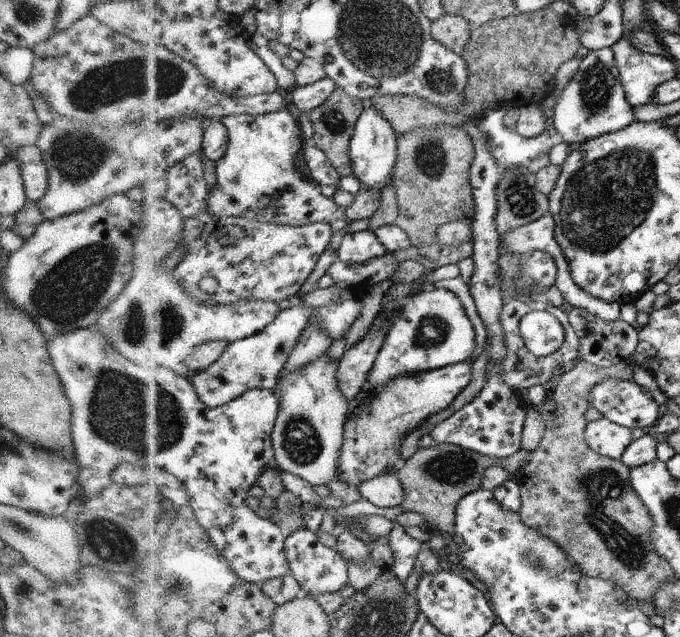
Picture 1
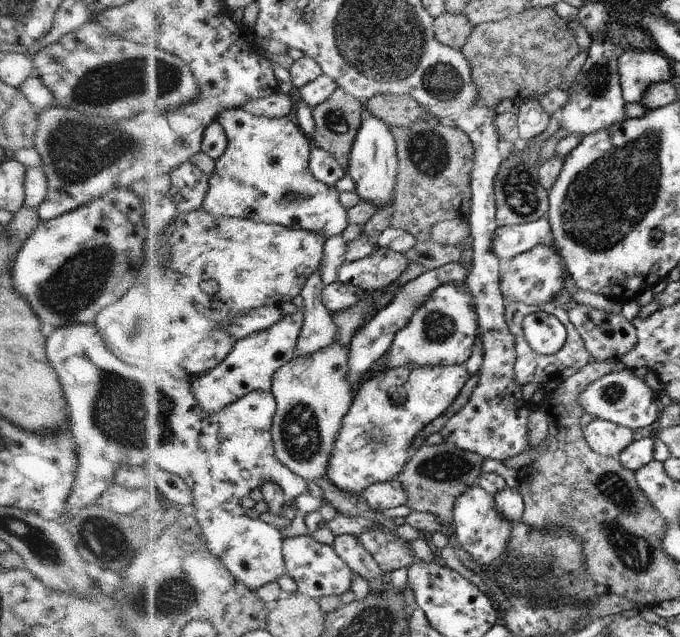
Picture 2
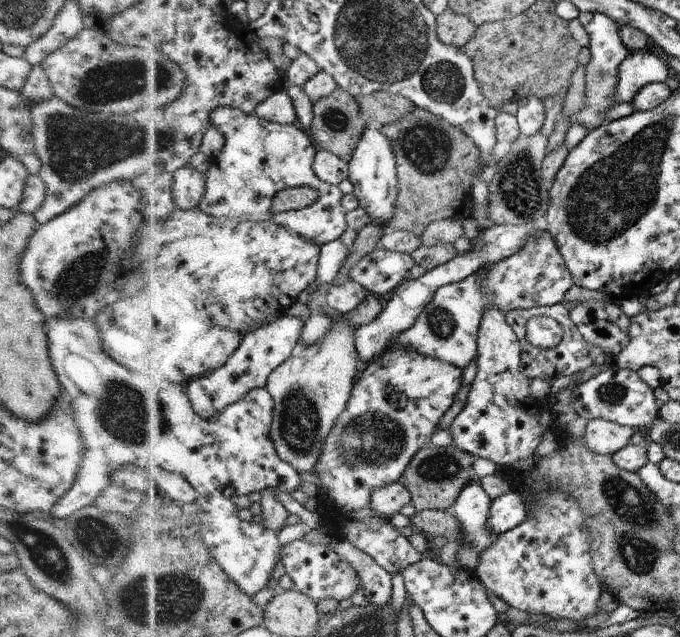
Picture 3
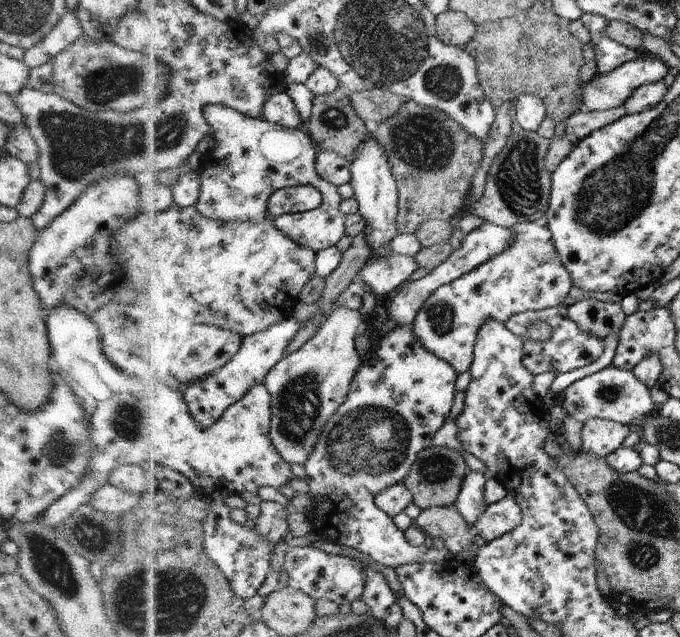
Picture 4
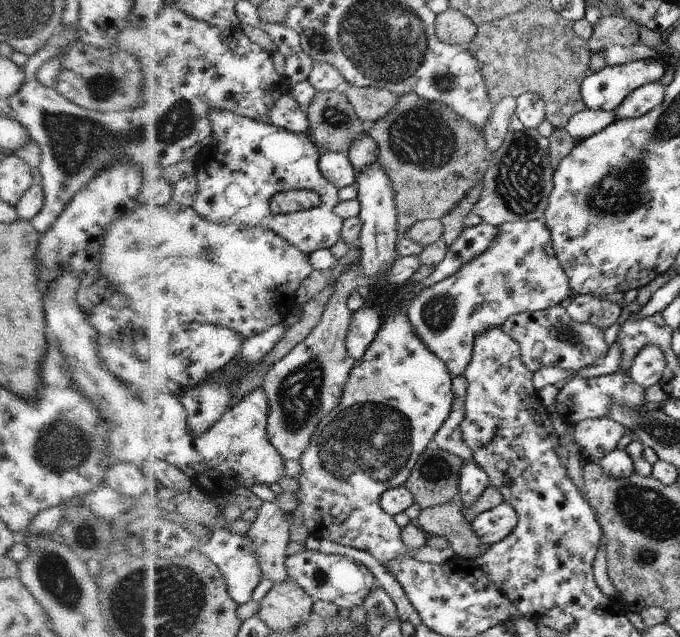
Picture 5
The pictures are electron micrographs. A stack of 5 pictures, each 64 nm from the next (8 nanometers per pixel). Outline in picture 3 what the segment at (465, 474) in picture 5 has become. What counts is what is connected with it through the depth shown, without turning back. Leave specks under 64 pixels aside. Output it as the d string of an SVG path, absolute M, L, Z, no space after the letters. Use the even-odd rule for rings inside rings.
M474 476L449 509L462 524L462 541L470 544L479 554L500 536L487 530L490 506L489 493L484 491L480 479Z

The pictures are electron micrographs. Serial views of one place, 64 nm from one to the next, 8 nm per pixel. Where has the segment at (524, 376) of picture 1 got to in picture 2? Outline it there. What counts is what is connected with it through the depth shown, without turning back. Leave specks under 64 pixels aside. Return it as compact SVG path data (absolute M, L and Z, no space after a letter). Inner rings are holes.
M506 303L505 305L505 319L513 335L515 336L515 349L518 352L517 362L515 363L515 379L522 384L528 384L529 382L537 382L538 384L548 384L550 380L558 380L562 382L569 376L572 376L575 372L578 372L586 363L592 362L591 356L587 351L583 338L578 334L577 328L573 322L569 319L569 312L564 310L556 303L544 303L541 305L523 305L520 303ZM538 311L544 311L557 316L560 322L566 327L567 337L564 346L560 348L556 354L541 355L527 343L525 334L523 333L522 321L525 316Z

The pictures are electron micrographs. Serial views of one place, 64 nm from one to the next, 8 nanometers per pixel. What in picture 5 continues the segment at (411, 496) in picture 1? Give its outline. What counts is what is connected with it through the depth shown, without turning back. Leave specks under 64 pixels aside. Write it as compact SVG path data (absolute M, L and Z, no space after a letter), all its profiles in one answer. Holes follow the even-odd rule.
M429 448L422 454L404 486L422 509L450 502L459 492L459 472L463 460L451 452Z

